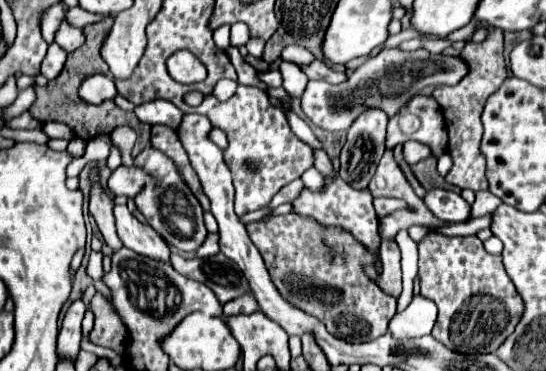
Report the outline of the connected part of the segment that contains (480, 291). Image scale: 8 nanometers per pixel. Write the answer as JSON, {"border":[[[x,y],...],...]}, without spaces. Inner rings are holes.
{"border":[[[428,234],[418,248],[420,294],[438,306],[438,320],[432,336],[450,350],[462,354],[496,352],[524,314],[524,300],[508,278],[502,256],[488,254],[478,236],[448,238],[442,234]]]}

